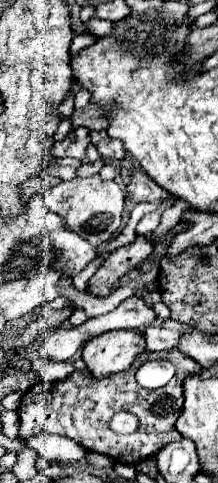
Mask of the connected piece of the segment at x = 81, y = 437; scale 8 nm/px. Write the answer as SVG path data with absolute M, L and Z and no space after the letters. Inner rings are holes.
M178 349L166 353L142 353L132 369L124 373L112 373L112 377L104 377L104 381L92 381L86 371L74 371L70 377L62 381L44 381L40 379L32 389L22 395L18 417L20 417L20 437L32 437L38 433L58 433L74 439L86 451L96 451L110 457L114 463L122 465L138 465L142 459L158 453L164 445L182 439L176 431L174 423L180 417L180 409L184 405L182 381L188 375L200 373L200 365L190 357L182 355ZM150 359L168 359L176 365L176 375L160 389L144 389L136 383L134 373L144 361ZM118 411L130 411L140 419L140 427L132 435L116 435L110 431L108 421Z

